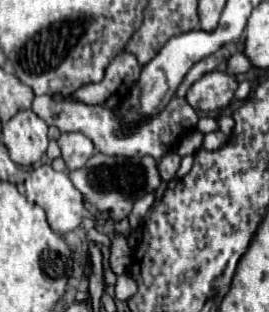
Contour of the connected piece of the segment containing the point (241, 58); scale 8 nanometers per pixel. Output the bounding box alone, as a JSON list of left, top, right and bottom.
[226,52,251,76]

